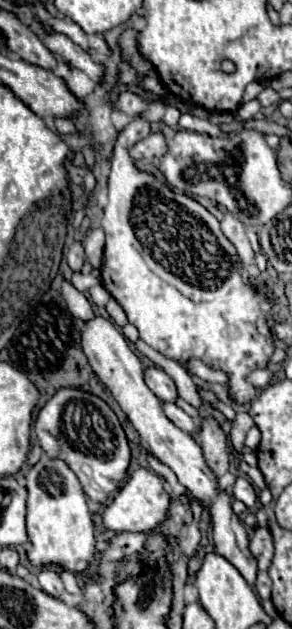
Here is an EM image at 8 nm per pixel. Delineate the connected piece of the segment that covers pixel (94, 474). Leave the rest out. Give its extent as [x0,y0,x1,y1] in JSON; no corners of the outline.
[34,389,130,503]

